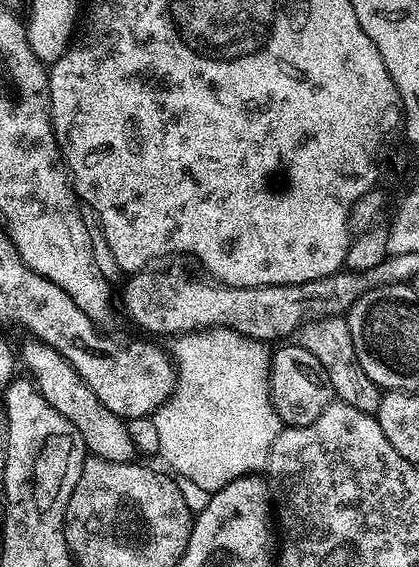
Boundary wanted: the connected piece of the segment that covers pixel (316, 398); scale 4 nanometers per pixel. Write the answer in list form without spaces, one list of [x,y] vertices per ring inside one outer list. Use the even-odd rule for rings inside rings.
[[[287,342],[276,348],[279,349],[270,353],[271,366],[267,373],[271,404],[284,425],[292,428],[309,426],[309,422],[332,407],[335,391],[329,382],[329,374],[325,374],[325,366],[321,366],[321,362],[317,362],[317,358],[313,358],[313,354],[309,354],[302,343]]]

